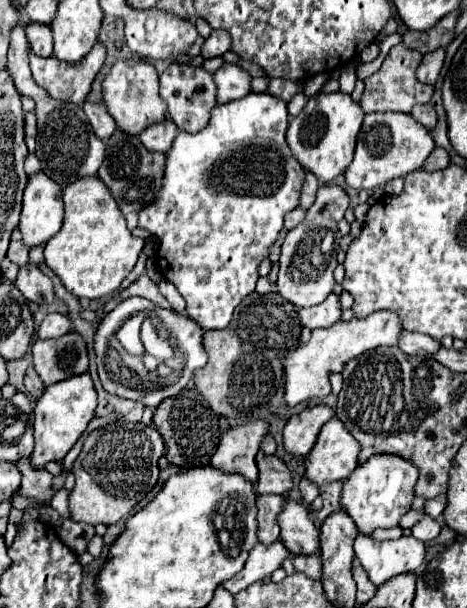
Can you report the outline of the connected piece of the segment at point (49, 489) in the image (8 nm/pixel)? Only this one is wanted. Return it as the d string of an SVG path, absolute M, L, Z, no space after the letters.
M21 458L17 462L17 468L21 472L21 486L17 494L37 500L39 506L49 506L51 498L57 492L53 488L53 474L45 468L33 468L31 458Z

